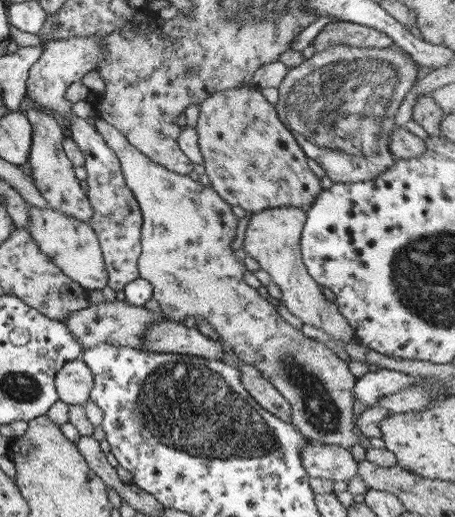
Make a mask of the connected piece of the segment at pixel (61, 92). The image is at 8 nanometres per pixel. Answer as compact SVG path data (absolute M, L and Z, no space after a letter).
M97 35L92 37L71 37L68 39L50 39L44 44L40 59L33 64L26 82L26 96L39 104L42 109L58 112L63 118L72 123L75 116L72 110L72 102L65 98L67 87L74 82L96 70L104 59L104 52Z

